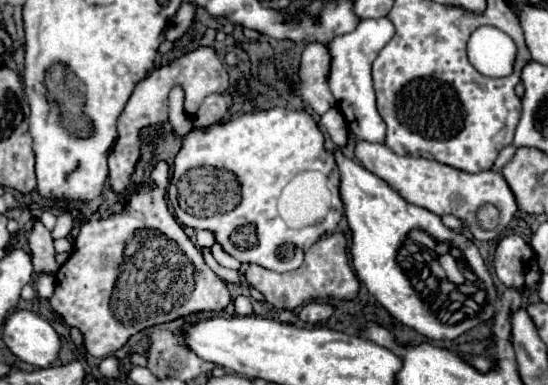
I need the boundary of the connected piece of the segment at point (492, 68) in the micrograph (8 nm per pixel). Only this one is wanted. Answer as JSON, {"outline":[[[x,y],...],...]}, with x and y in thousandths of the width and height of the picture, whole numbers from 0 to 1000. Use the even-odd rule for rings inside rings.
{"outline":[[[898,68],[872,70],[854,106],[854,153],[891,200],[923,200],[936,187],[942,117],[920,83]]]}

